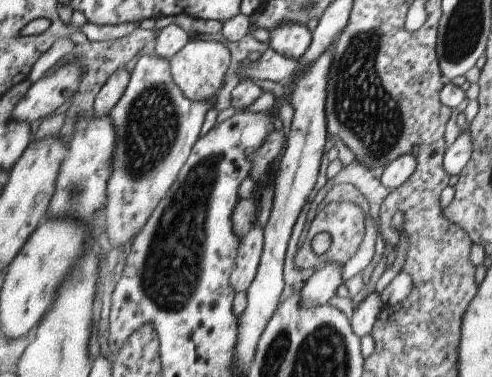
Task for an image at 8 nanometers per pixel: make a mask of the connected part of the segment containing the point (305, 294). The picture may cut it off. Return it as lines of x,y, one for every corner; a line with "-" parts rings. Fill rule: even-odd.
324,262
323,266
314,269
298,293
299,304
307,308
325,306
339,288
340,269
341,265
335,262

